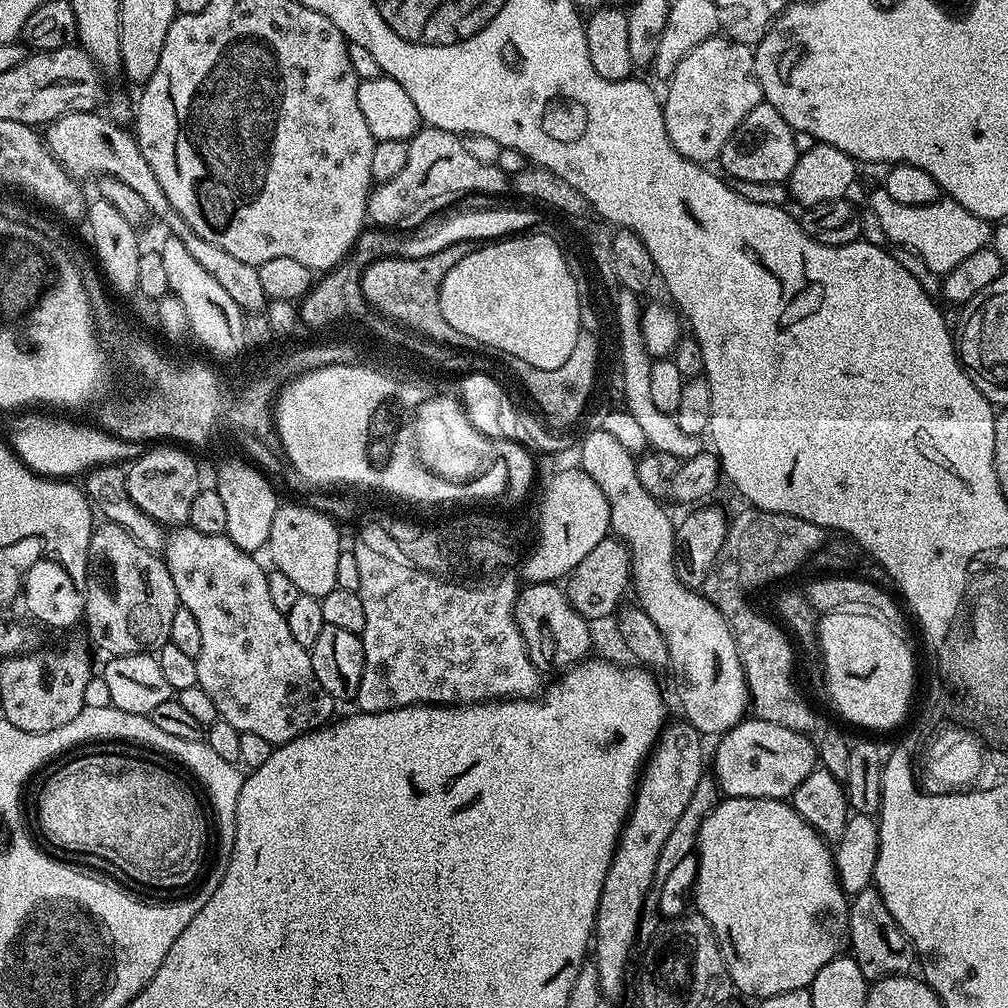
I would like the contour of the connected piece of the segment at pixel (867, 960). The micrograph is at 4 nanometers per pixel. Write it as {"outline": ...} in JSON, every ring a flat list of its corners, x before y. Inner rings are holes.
{"outline":[[874,886,851,897,848,906,848,943,850,955,858,962,858,970,862,970,869,982,911,973,918,960,908,935,901,930,898,922,894,922,894,914,886,910,886,902,882,902,882,894]]}

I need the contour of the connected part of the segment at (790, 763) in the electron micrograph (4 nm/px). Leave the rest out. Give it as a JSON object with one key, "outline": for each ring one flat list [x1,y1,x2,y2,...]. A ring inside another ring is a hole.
{"outline":[[745,718,739,724,734,725,729,732,723,733,715,744,716,757,713,760,711,757,710,768,725,797,770,798,787,801,792,792,798,790,798,786,802,786,802,782,806,782,809,774,818,767,817,745,809,737,803,736,801,732,786,730,786,726,774,726,774,722]]}

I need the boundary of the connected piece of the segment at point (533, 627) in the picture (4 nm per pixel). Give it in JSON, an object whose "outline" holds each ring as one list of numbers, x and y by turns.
{"outline":[[529,583,521,587,516,598,516,621,518,630,526,642,530,660,541,673,548,674,551,668,567,670,589,655,592,648,592,632,589,621,571,605,565,589,559,583]]}

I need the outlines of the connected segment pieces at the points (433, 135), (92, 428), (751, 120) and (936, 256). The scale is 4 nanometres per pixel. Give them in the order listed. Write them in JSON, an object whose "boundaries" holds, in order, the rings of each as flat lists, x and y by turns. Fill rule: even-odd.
{"boundaries":[[[421,127,407,141,409,157,406,158,406,166,384,183,377,183,369,192,368,220,373,225,396,230,401,226,411,225,420,216,420,204,427,200,436,200,451,192,500,192,504,187,507,189,510,180,507,175,504,177,503,170,479,160,460,140,463,139,454,132]],[[26,410,13,415,10,418,13,419,8,424,8,437,6,437,9,447,16,453,16,456,37,475,51,476,53,479,72,478,74,474,79,473,78,475,81,475,101,465,117,465,134,461,146,451,145,443,125,441,92,424,86,426,78,422,58,418,56,416,59,415,56,414,48,412,40,414,38,412,41,411]],[[762,102,746,114,746,118,730,134,726,146,722,146,718,164,724,167,723,175,732,180,742,182,778,182,787,181,788,175,794,170,798,153,794,146,794,132,786,118,774,110,774,106]],[[883,186,876,188,876,193,869,198,867,207,878,218,882,226,882,234,886,234,888,244,897,244,908,252,913,252,932,272,946,274,958,266,958,262,966,262,970,254,989,247,993,225,987,220,978,218,978,214,970,214,966,206,958,206,958,202,941,198,926,206,902,206,895,198,886,194]]]}

